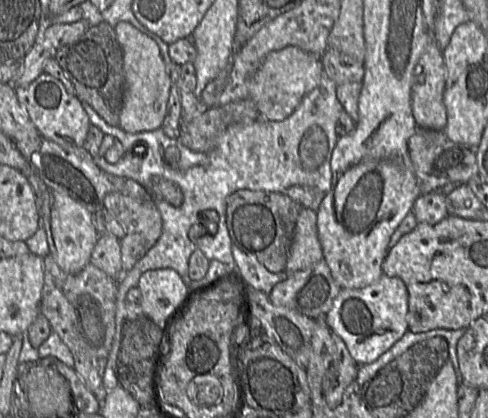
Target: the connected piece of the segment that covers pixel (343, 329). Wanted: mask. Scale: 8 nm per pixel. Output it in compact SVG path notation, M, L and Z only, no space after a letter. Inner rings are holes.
M382 274L374 283L360 289L341 289L325 315L329 328L346 343L353 359L361 365L375 361L409 329L408 291L399 277Z

